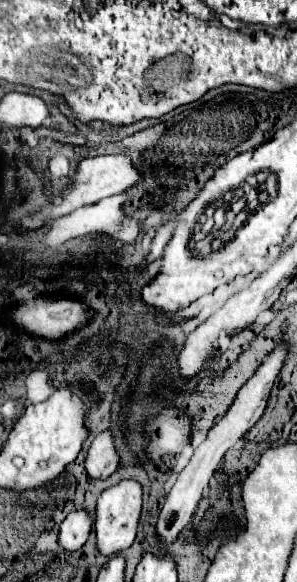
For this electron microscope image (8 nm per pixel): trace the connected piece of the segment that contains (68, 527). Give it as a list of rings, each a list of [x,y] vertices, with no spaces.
[[[76,510],[70,512],[66,516],[66,520],[60,526],[60,534],[58,534],[58,544],[66,550],[66,552],[76,552],[82,548],[82,544],[88,540],[92,528],[92,518],[84,512],[84,510]]]

